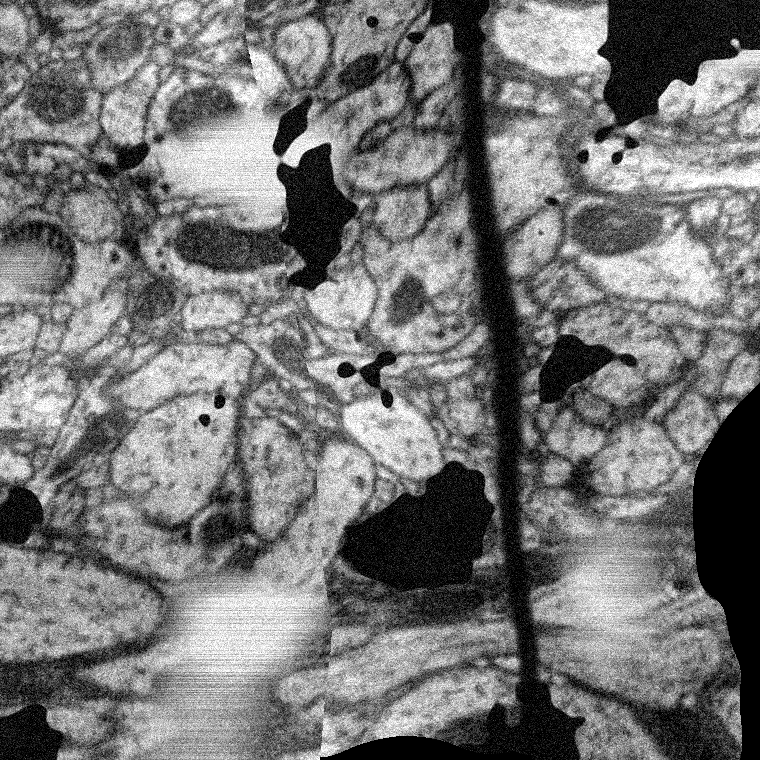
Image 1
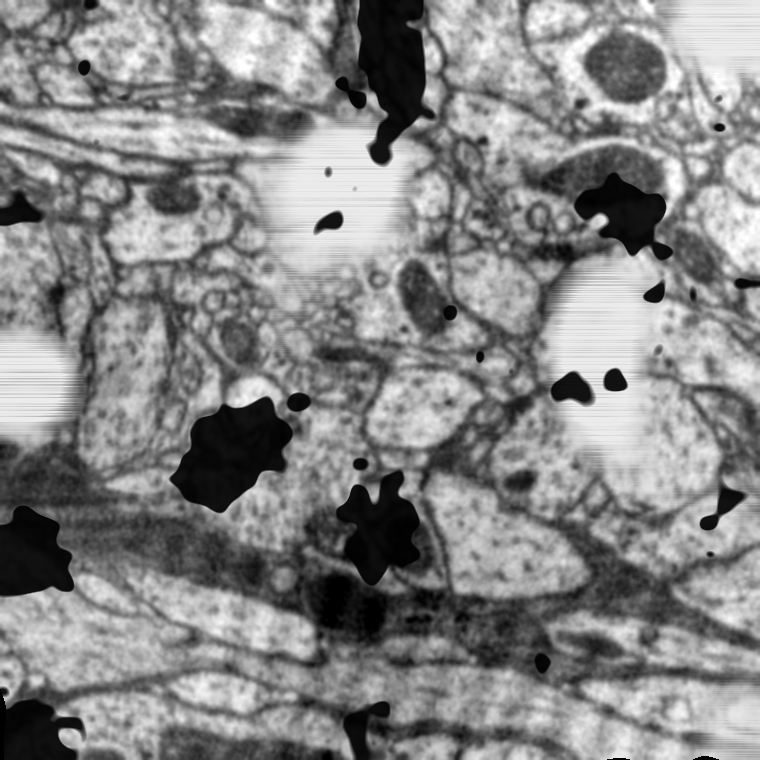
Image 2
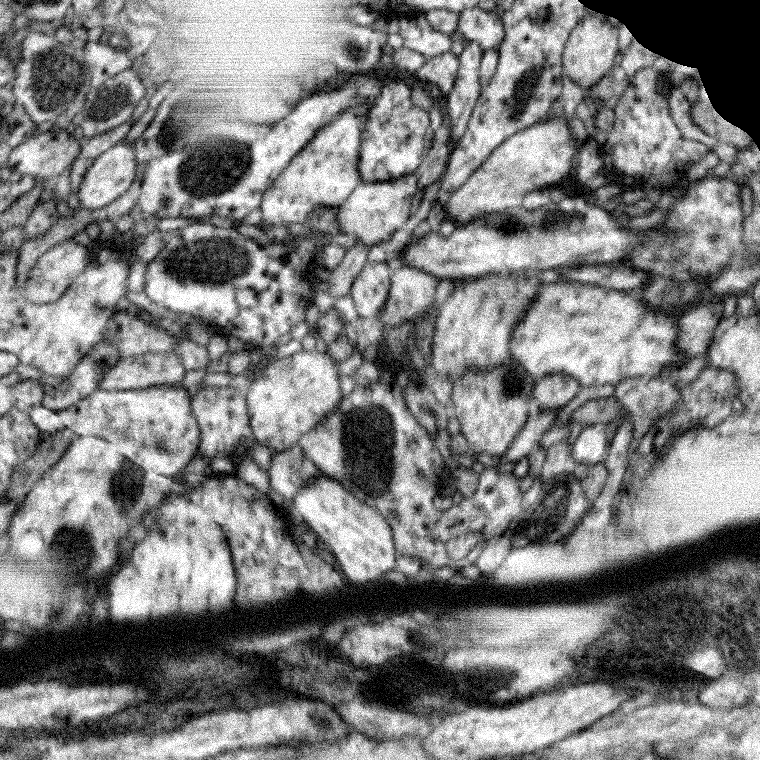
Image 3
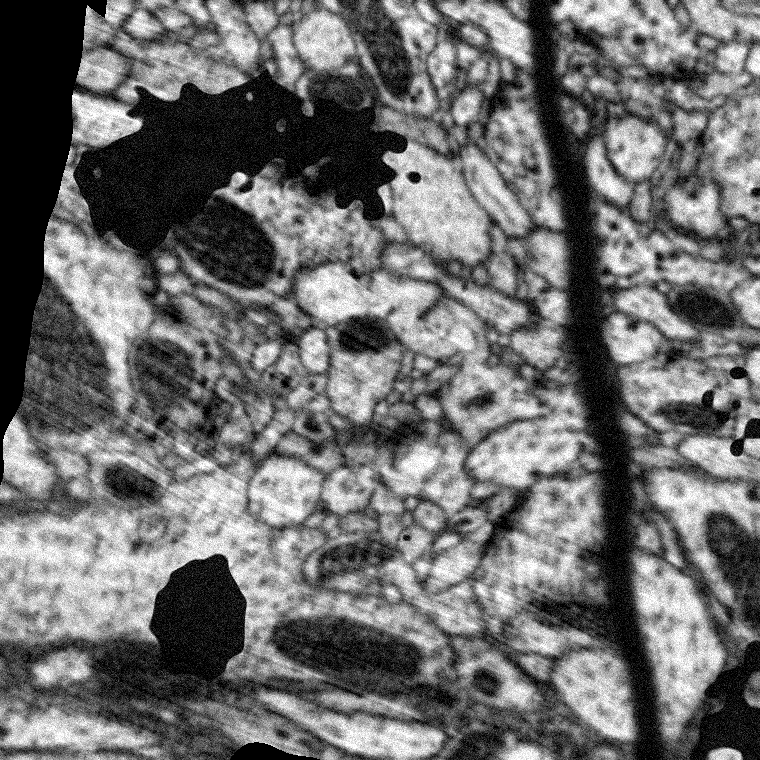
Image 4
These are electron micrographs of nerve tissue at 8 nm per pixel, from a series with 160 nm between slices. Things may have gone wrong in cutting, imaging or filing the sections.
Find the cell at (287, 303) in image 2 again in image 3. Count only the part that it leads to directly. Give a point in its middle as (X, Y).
(533, 432)

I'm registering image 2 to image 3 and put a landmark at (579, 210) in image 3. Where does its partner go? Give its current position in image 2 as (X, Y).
(228, 109)

